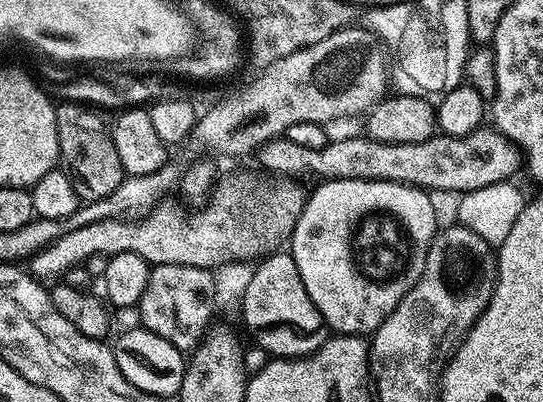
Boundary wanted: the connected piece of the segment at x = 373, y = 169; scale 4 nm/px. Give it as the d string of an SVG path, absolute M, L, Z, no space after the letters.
M482 127L471 131L467 135L462 137L446 137L444 135L438 135L427 139L423 143L379 143L378 141L373 141L367 135L361 135L361 137L345 137L342 141L337 141L337 139L330 140L328 145L324 145L322 149L308 149L303 147L300 143L291 143L291 139L286 137L272 137L271 140L265 141L262 145L255 150L255 158L262 170L265 170L268 174L275 174L282 177L293 177L296 175L301 175L297 173L305 173L310 169L311 172L315 173L319 179L336 179L339 181L400 181L402 185L416 185L419 189L424 189L426 191L434 191L433 189L442 189L445 193L455 193L455 195L462 195L465 193L473 192L479 188L491 187L492 184L499 184L501 182L508 182L513 179L517 173L517 168L522 168L523 165L523 153L521 149L517 147L513 142L509 141L508 138L504 136L496 127Z

